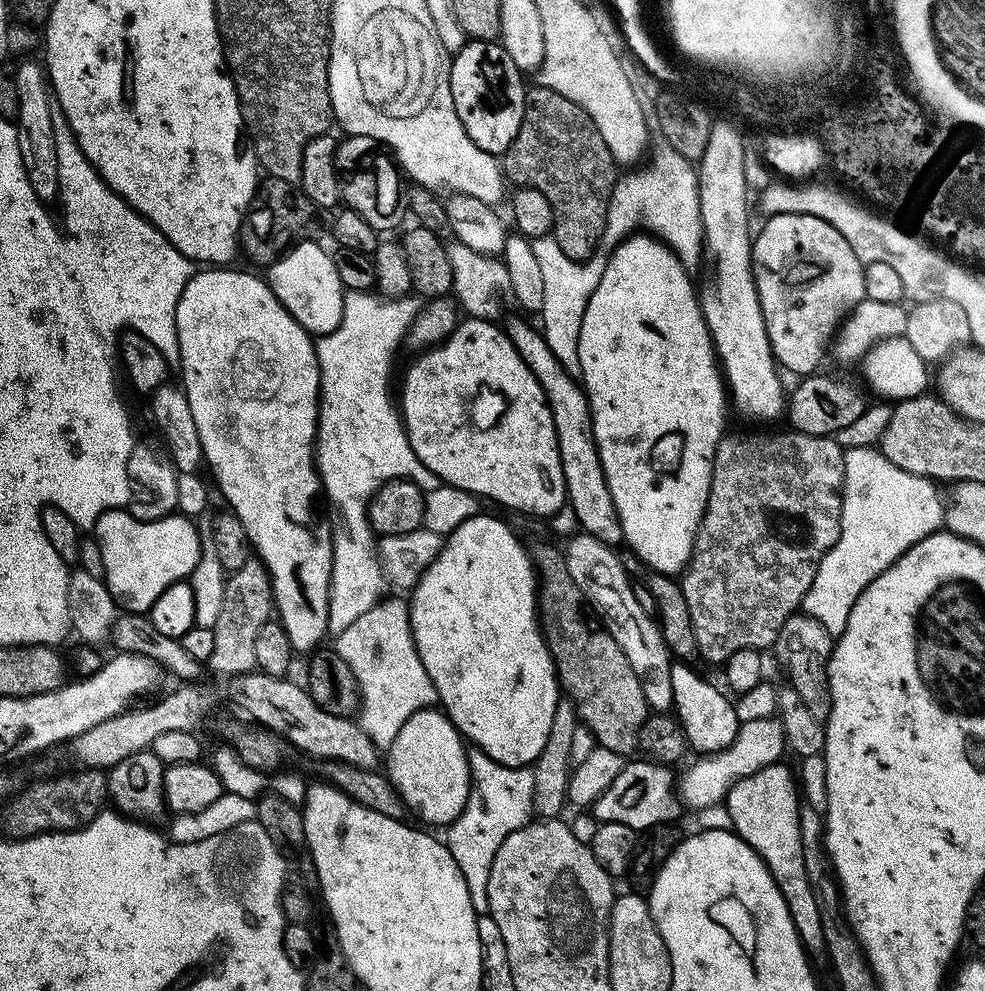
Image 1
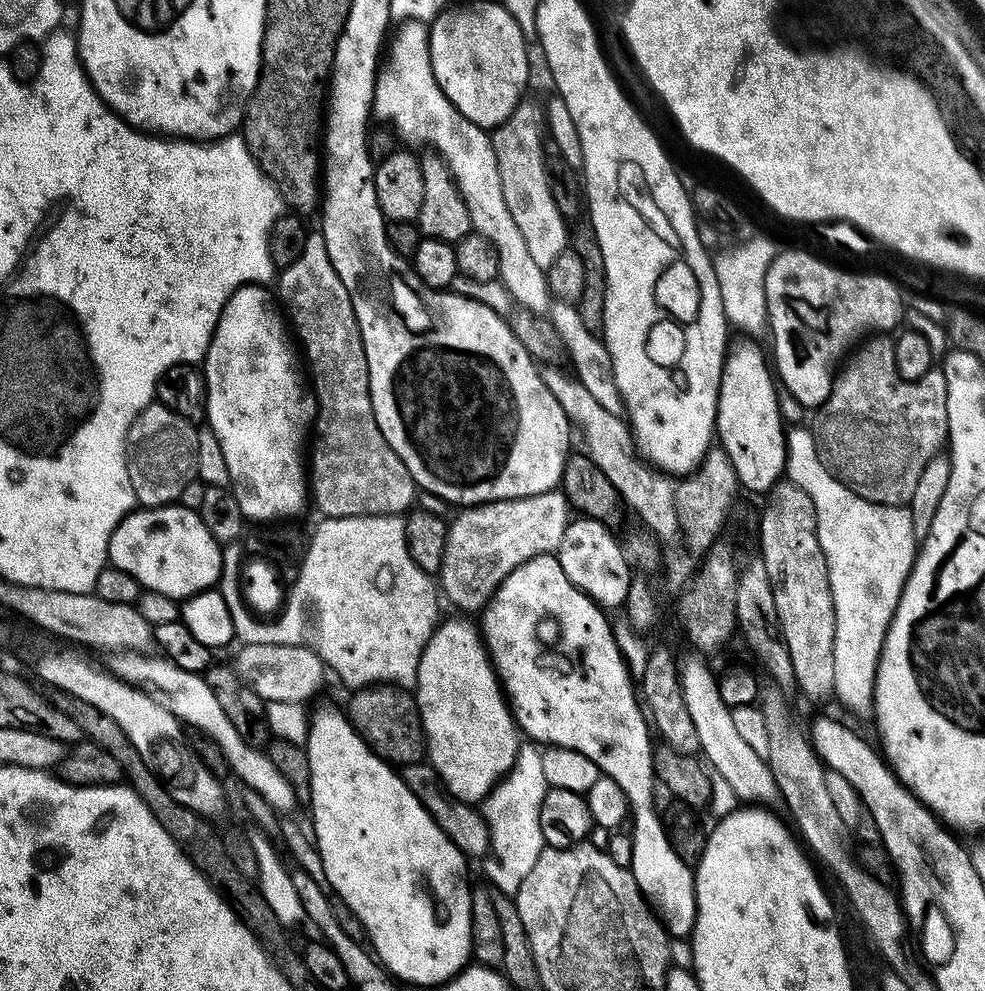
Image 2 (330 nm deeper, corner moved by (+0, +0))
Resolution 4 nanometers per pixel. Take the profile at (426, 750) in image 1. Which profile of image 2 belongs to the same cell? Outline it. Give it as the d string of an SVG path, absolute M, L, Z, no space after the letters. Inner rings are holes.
M444 618L437 623L434 634L430 638L430 642L426 642L426 650L422 650L422 658L418 662L418 678L416 679L414 695L416 705L420 711L420 721L424 727L427 763L431 764L433 770L440 775L440 781L447 786L451 796L469 802L480 802L483 801L484 797L492 793L492 787L512 768L512 763L516 760L516 755L522 743L522 736L518 731L516 717L512 715L512 709L505 697L504 689L500 687L500 680L496 676L496 670L492 667L492 660L489 658L488 650L484 646L484 638L480 634L479 627L473 621L472 624L468 621L471 619L460 619L464 620L447 620L447 618Z

